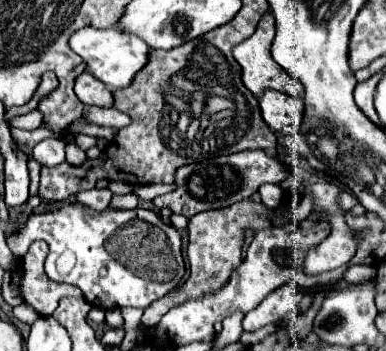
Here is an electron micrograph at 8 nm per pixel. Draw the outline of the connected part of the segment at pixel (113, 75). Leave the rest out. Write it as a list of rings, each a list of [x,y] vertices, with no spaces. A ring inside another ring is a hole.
[[[83,27],[71,35],[69,45],[79,57],[83,57],[91,73],[99,81],[103,81],[111,91],[127,87],[137,75],[137,71],[145,67],[151,51],[151,47],[143,39],[137,39],[135,35],[125,35],[125,31],[121,31],[119,27],[109,27],[109,29]]]

